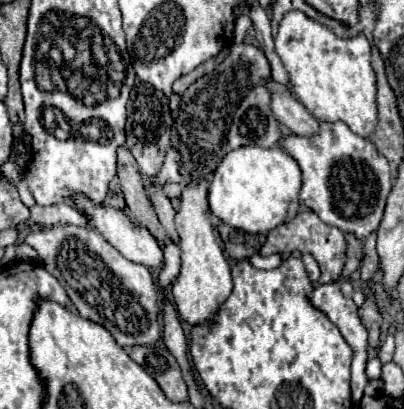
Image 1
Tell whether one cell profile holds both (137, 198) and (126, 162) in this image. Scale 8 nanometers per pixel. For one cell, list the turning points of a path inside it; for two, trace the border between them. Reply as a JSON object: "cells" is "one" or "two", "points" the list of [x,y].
{"cells":"one","points":[[132,179]]}

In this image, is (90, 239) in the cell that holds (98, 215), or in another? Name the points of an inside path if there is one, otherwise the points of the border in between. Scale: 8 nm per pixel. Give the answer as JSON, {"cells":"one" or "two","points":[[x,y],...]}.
{"cells":"two","points":[[91,227],[100,232],[124,258],[131,260],[134,264],[141,264],[151,269]]}

